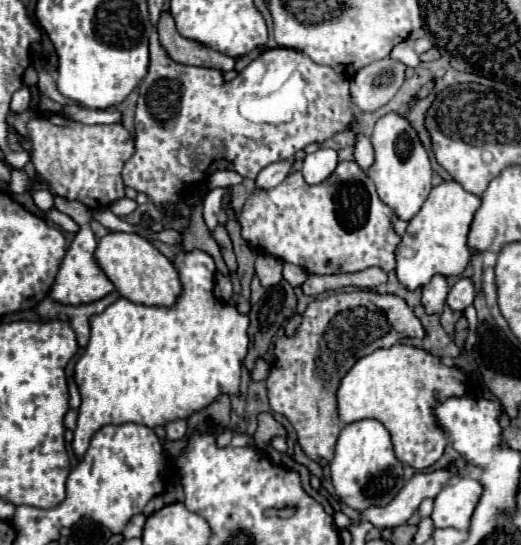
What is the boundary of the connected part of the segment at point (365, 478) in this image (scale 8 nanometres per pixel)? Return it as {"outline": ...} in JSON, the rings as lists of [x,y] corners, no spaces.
{"outline":[[[374,418],[356,420],[344,424],[334,458],[330,462],[330,480],[336,494],[344,504],[354,510],[366,510],[370,506],[386,506],[404,486],[404,464],[394,454],[394,446],[388,430]]]}

